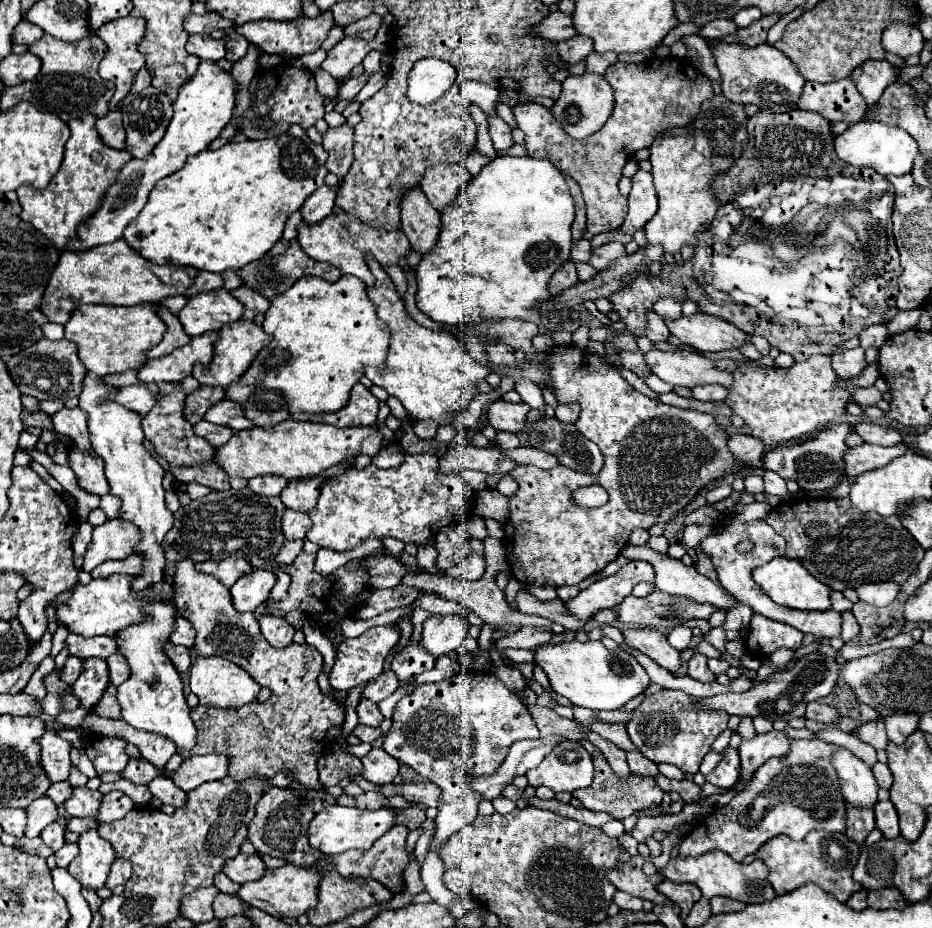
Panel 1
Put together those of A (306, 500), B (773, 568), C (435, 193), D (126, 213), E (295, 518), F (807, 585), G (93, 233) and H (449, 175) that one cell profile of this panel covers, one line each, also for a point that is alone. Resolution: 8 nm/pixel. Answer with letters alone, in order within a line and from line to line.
A
B F
C H
D G
E

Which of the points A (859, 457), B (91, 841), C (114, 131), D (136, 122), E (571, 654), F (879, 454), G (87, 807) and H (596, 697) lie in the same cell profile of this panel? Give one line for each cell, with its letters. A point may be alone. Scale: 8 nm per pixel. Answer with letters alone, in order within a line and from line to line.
A F
B
C
D
E H
G

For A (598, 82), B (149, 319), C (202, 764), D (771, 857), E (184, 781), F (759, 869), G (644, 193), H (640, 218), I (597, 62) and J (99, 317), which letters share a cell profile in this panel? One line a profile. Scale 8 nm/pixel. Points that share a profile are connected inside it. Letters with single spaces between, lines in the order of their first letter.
A
B J
C E
D
F
G H
I

